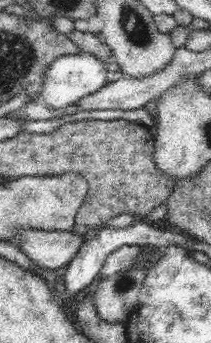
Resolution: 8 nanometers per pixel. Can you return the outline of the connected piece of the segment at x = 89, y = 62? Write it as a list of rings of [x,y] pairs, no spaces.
[[[81,53],[77,55],[65,55],[55,59],[49,65],[49,73],[43,77],[43,89],[41,97],[51,109],[61,109],[79,101],[80,97],[90,96],[97,93],[107,83],[107,69],[105,63],[99,62],[91,53]]]

